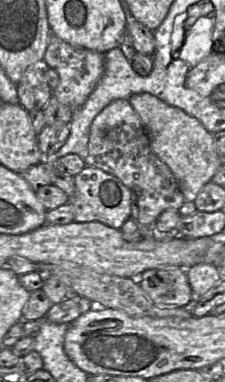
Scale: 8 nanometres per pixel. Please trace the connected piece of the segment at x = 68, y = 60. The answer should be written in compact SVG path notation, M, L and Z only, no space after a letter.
M52 34L44 55L46 65L59 75L59 83L52 90L52 96L73 111L81 107L102 77L105 70L104 61L105 53L73 46Z

